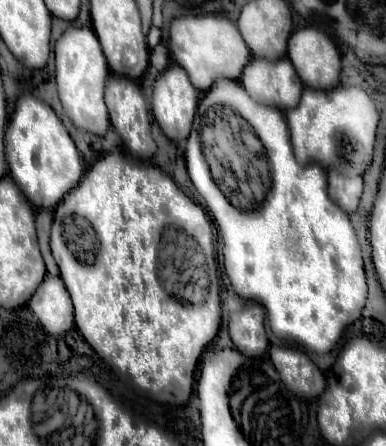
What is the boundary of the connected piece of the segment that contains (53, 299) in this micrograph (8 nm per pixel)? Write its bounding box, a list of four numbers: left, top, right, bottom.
[29,276,73,336]

